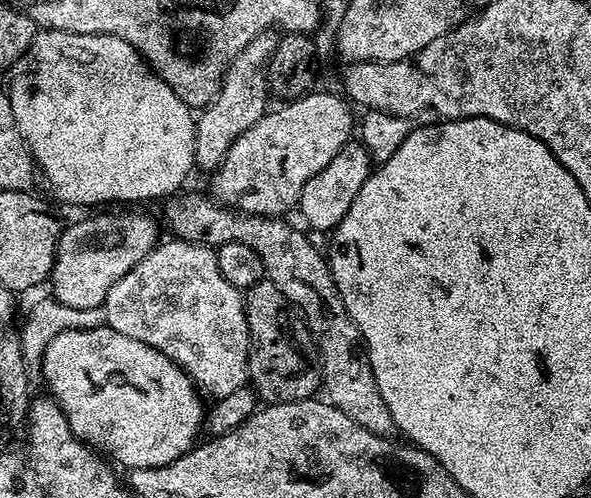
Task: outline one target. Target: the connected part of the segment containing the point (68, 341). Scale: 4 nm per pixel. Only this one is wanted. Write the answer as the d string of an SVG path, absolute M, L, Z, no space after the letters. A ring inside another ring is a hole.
M106 326L74 328L73 330L65 330L61 334L57 334L57 338L53 338L53 342L49 342L45 352L45 358L41 365L41 376L44 381L47 379L47 384L51 387L49 389L50 395L61 406L61 410L65 414L65 418L69 422L75 437L78 440L82 440L87 447L98 449L104 457L110 458L116 465L124 464L124 469L127 470L165 466L169 462L181 458L195 447L200 439L199 431L202 433L205 428L204 397L201 395L197 385L191 380L191 377L188 376L186 370L181 366L177 366L177 362L173 362L165 354L161 354L161 350L153 350L153 346L145 346L145 342L137 342L137 338L129 338L125 334L117 334L117 330Z

